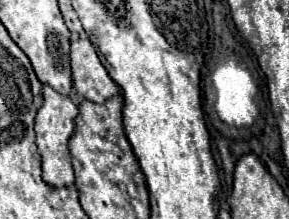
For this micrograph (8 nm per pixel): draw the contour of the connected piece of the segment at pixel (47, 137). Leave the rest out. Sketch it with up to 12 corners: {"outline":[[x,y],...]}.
{"outline":[[42,88],[36,144],[42,178],[72,186],[68,140],[78,108],[70,96]]}

